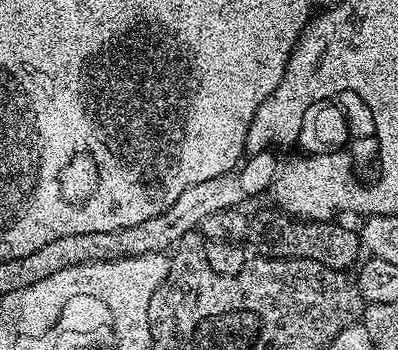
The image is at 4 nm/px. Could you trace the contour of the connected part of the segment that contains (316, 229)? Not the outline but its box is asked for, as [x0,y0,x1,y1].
[245,209,362,271]

